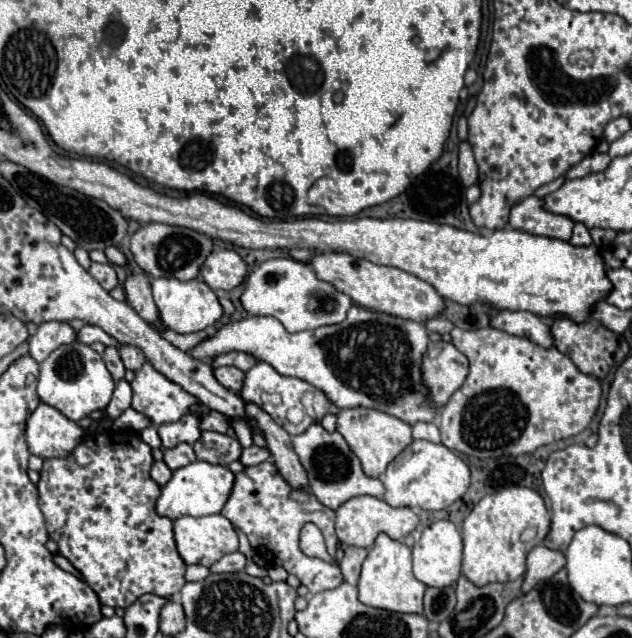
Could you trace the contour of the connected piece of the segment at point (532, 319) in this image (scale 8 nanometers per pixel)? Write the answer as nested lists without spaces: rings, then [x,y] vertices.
[[[511,310],[497,312],[491,318],[491,326],[505,330],[513,336],[529,338],[531,342],[535,342],[543,348],[551,348],[555,342],[555,340],[551,340],[551,326],[547,324],[547,320],[543,320],[531,312],[511,312]]]

